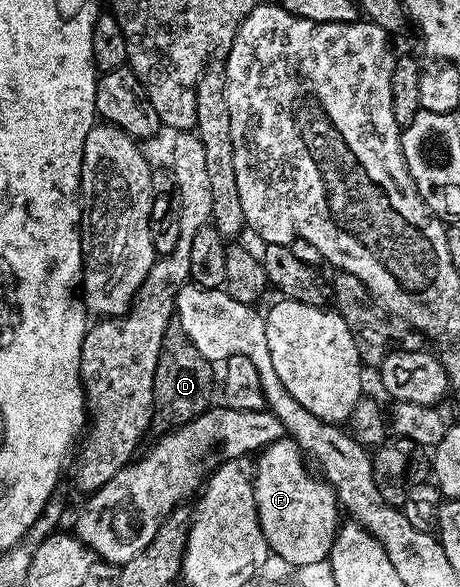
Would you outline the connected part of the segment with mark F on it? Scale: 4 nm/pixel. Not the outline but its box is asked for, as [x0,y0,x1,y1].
[252,437,342,569]

